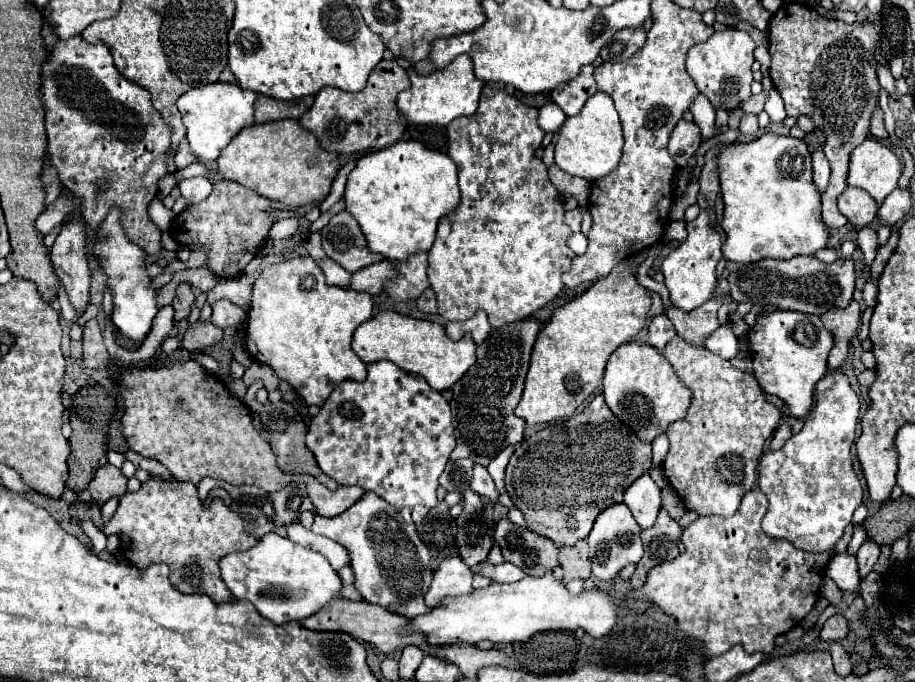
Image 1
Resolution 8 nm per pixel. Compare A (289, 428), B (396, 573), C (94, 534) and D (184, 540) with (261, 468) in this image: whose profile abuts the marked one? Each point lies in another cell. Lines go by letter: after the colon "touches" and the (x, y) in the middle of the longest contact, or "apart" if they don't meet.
A: touches (299, 473)
B: touches (340, 512)
C: apart
D: touches (185, 481)

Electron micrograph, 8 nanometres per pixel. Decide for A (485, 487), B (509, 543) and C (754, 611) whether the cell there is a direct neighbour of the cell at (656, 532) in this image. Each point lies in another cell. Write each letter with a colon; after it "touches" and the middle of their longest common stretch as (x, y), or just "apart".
A: apart
B: apart
C: touches (662, 562)

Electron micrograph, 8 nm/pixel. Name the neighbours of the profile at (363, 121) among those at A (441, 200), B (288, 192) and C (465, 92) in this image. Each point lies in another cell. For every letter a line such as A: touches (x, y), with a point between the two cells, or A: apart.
A: touches (389, 145)
B: touches (317, 140)
C: touches (396, 106)

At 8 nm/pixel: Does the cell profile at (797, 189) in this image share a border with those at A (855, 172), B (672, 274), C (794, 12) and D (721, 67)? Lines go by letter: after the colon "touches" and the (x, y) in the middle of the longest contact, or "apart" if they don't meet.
A: apart
B: touches (721, 249)
C: touches (821, 215)
D: apart

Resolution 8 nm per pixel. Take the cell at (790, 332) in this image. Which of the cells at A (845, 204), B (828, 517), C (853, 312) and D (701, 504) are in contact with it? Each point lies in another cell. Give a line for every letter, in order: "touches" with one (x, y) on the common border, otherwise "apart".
A: apart
B: touches (814, 393)
C: touches (833, 340)
D: touches (758, 382)

